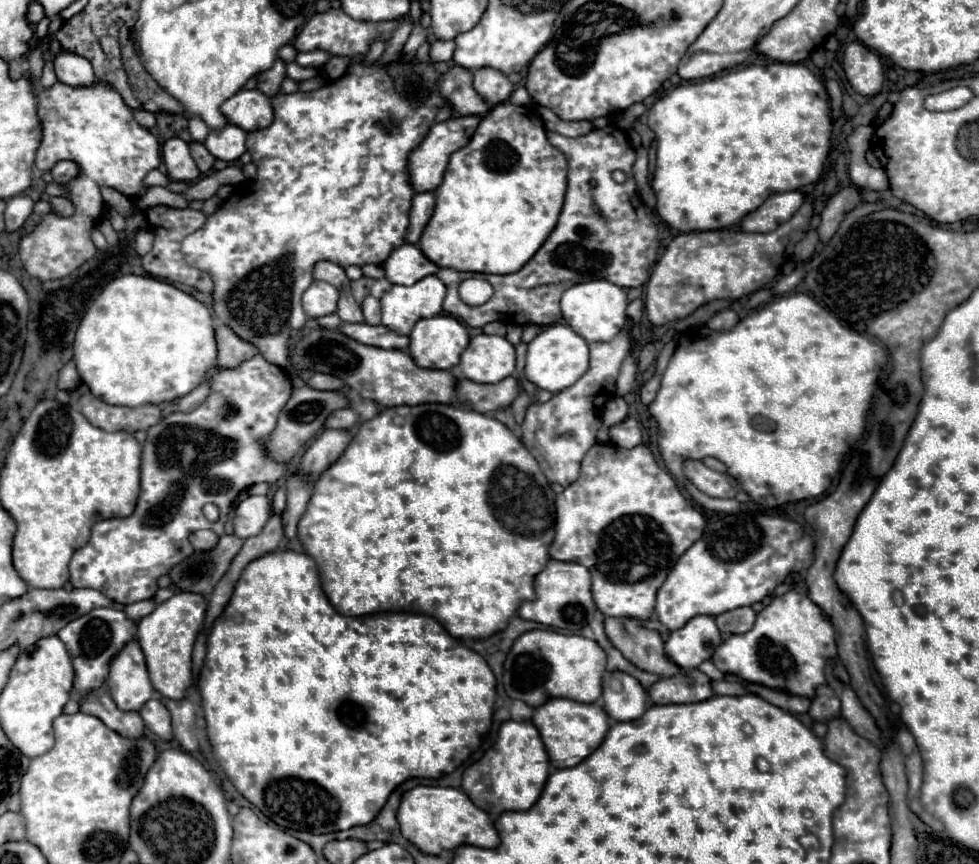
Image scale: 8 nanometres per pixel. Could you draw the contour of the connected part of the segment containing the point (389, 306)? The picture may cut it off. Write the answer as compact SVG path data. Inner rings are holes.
M428 275L410 287L392 285L380 299L382 325L394 333L408 335L416 321L434 317L442 311L446 287L436 275Z

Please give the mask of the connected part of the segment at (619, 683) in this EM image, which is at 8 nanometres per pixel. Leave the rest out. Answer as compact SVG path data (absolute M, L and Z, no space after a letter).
M624 671L606 673L602 679L602 703L616 721L634 721L646 711L646 689Z

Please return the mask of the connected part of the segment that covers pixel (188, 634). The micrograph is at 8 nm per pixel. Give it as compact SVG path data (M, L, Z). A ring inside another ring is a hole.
M178 593L160 603L150 615L138 621L138 645L146 657L146 667L154 689L166 699L184 699L192 683L192 647L202 627L206 599L196 593Z

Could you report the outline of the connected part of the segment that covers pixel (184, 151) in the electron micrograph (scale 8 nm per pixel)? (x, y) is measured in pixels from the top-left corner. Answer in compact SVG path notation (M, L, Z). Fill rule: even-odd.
M170 137L162 147L162 161L168 169L168 177L174 181L186 181L192 183L200 177L200 171L190 157L188 143L180 137Z

